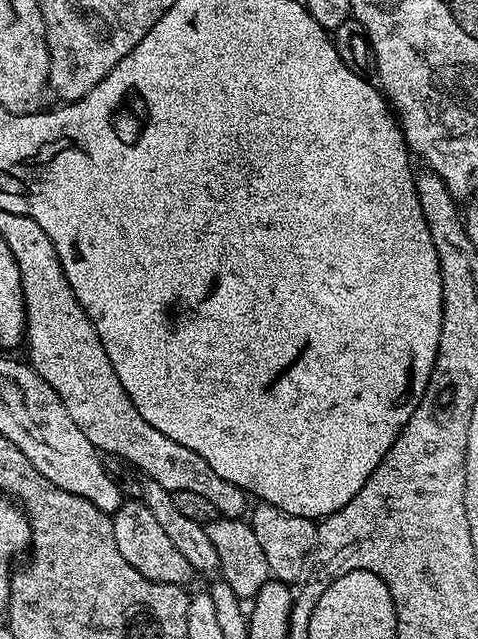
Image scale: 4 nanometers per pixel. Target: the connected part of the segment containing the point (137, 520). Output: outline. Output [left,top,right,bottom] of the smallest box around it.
[112,499,195,585]

